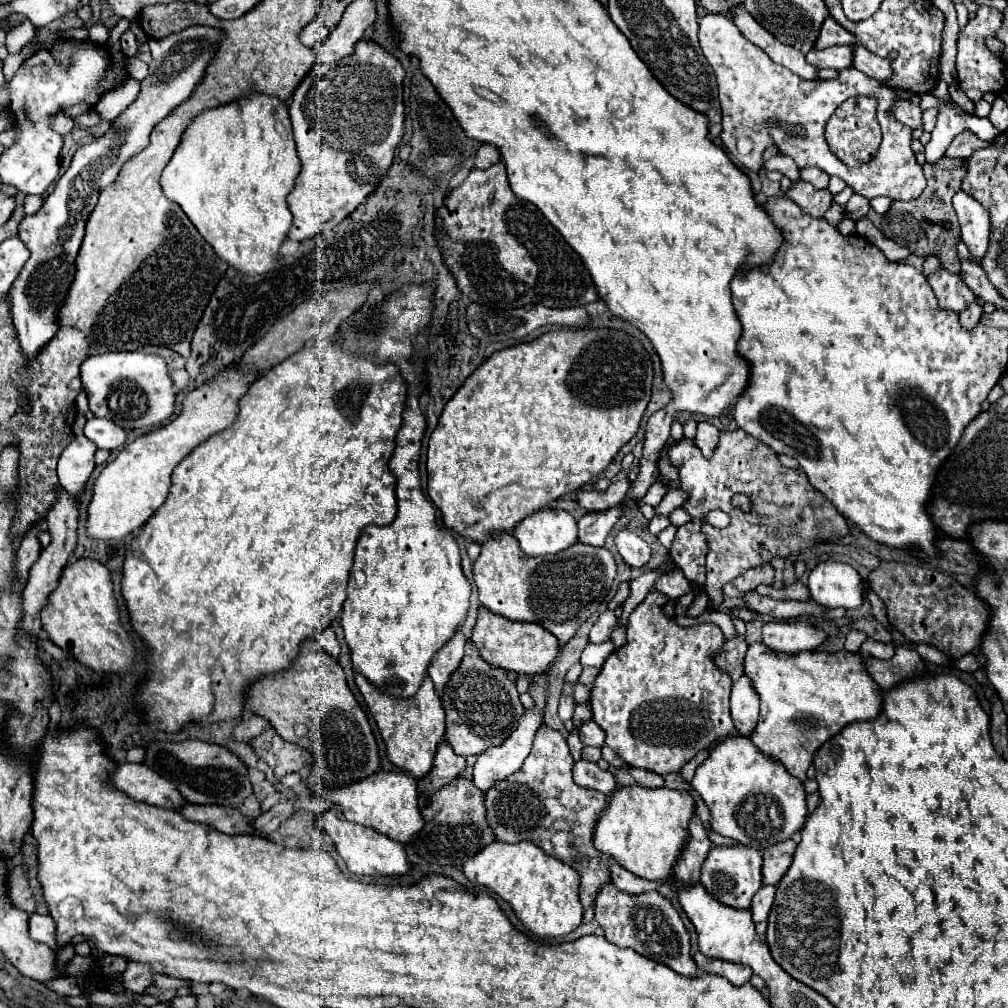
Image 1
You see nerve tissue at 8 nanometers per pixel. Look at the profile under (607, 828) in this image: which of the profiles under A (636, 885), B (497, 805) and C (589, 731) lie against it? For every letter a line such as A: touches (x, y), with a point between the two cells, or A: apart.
A: touches (634, 872)
B: touches (593, 832)
C: apart

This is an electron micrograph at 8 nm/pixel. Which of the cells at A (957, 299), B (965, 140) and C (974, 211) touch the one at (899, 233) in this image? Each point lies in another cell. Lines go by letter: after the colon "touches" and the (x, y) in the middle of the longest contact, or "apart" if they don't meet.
A: touches (949, 271)
B: touches (955, 157)
C: touches (955, 213)

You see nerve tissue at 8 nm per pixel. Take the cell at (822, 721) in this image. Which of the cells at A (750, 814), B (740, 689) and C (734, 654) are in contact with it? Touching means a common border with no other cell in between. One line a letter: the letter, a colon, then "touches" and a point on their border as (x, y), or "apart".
A: touches (775, 760)
B: touches (758, 701)
C: touches (743, 660)

